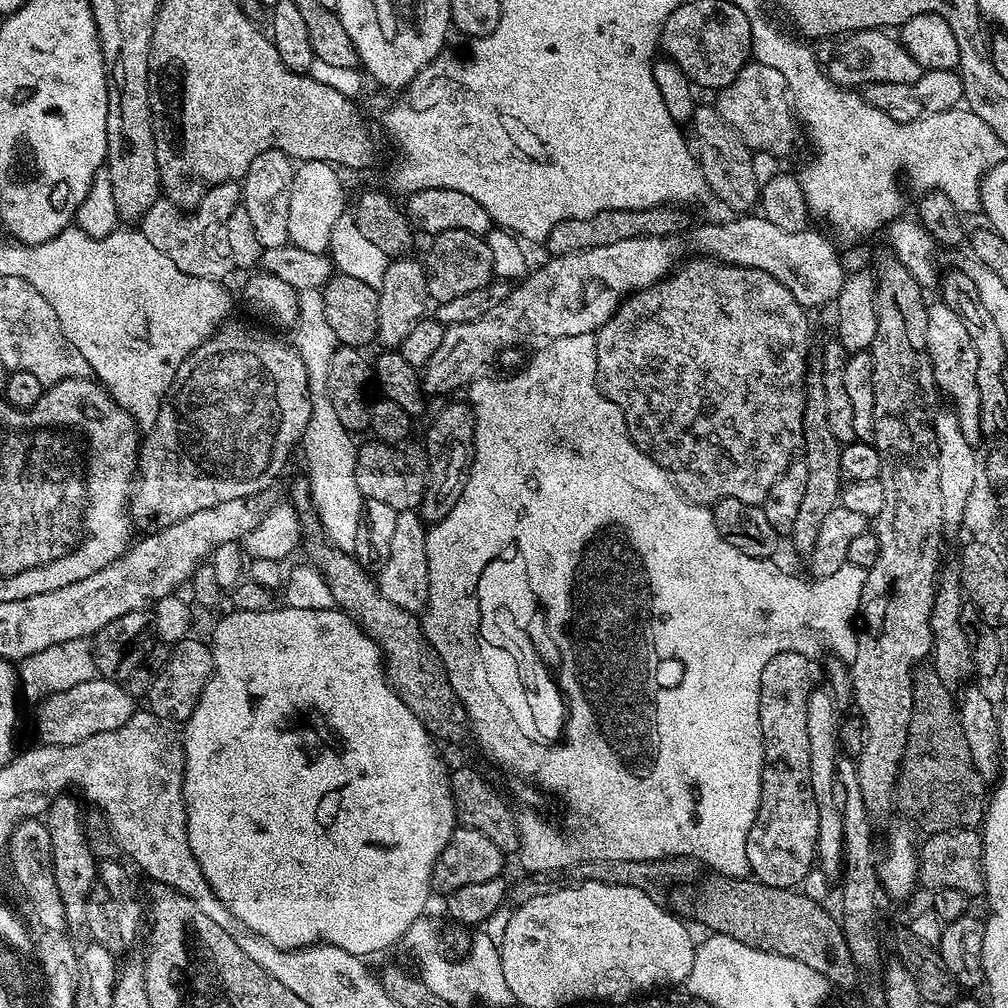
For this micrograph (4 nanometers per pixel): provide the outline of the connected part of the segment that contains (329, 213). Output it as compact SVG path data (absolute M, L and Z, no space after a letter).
M303 161L294 174L294 186L290 190L289 241L302 250L328 252L332 243L334 226L345 215L344 184L333 165L326 162Z

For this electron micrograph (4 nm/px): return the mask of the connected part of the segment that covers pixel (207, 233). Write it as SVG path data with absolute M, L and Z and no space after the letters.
M227 180L209 188L191 214L184 210L178 211L176 205L167 198L157 200L153 208L146 210L138 228L147 240L156 240L158 250L162 250L162 254L184 266L187 265L186 262L191 258L192 252L201 252L202 255L208 256L216 247L218 249L221 247L226 218L230 218L230 214L234 214L234 210L241 207L241 204L241 185L235 180Z

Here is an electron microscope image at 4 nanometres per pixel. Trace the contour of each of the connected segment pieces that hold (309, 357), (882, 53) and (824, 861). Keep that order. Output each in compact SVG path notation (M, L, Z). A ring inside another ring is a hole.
M321 289L302 290L300 293L300 319L295 325L294 347L308 371L308 389L312 395L310 422L304 431L302 452L308 459L306 475L312 486L312 503L319 515L324 535L343 552L351 552L354 537L358 535L358 518L362 514L365 499L358 490L354 478L356 469L356 450L358 447L353 433L342 426L334 402L328 397L328 375L330 358L334 358L338 341L330 322L326 322L326 302Z
M879 28L845 35L839 41L840 49L833 54L832 61L827 61L828 77L840 88L849 90L863 90L870 84L882 82L918 82L922 69L914 62L913 53L904 49L892 36L895 35Z
M817 686L808 699L806 734L810 734L810 782L814 786L814 798L818 802L818 842L816 843L818 864L829 878L841 875L844 862L843 814L841 805L834 798L838 759L836 743L840 740L840 724L836 721L836 711L838 705L831 691Z

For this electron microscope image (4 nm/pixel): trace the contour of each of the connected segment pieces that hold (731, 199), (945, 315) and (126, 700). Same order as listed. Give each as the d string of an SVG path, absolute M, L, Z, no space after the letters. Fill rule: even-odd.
M701 103L697 107L691 118L690 128L696 131L696 136L700 139L698 163L704 169L704 177L711 193L724 200L726 207L733 208L733 213L751 213L761 203L762 185L762 180L756 177L756 168L752 165L753 149L748 147L748 143L736 133L734 126L730 126L730 122L726 122L711 103Z
M942 302L933 303L928 309L928 325L926 326L926 342L928 353L934 366L936 387L952 399L956 407L956 420L960 423L959 435L973 442L982 436L980 427L980 387L976 381L978 374L978 354L974 350L974 342L970 342L970 333L966 330L966 322L950 306Z
M97 678L90 682L78 682L78 686L70 686L70 690L51 692L39 701L40 709L36 712L36 732L39 743L70 746L74 742L82 742L94 734L102 734L106 730L118 730L125 724L134 711L134 698L128 693L123 683L115 680Z

